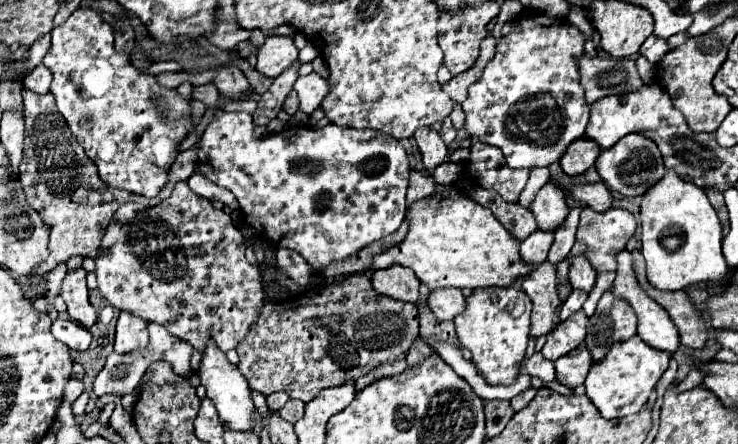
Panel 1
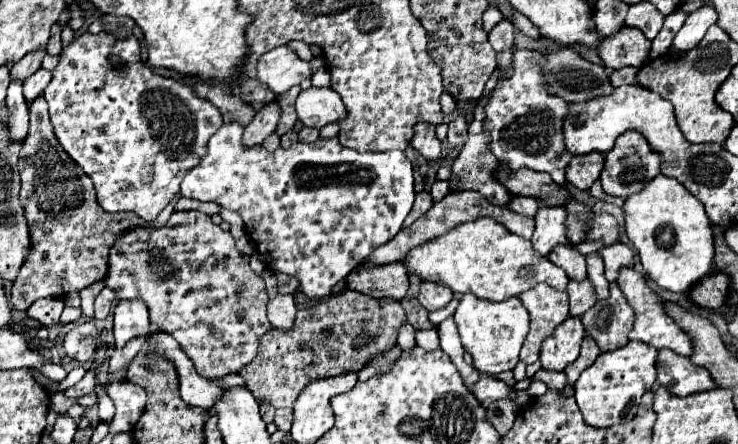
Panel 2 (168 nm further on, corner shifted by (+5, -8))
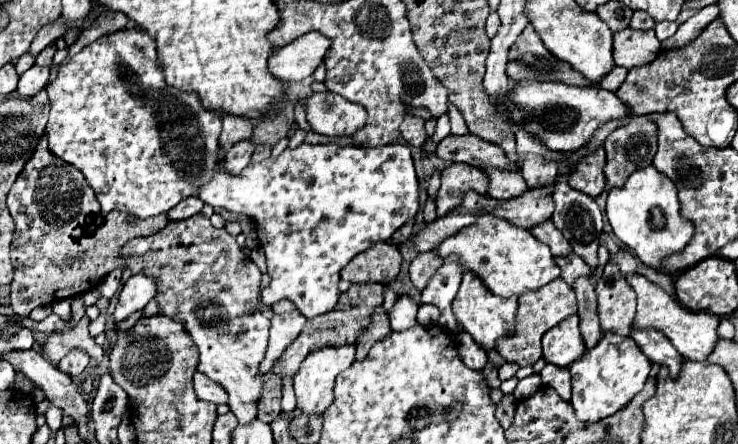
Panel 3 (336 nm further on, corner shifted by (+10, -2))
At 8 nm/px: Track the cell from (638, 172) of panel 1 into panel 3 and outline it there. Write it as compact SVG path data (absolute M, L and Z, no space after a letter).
M637 116L629 124L613 130L607 136L603 148L605 148L605 154L607 154L607 166L605 166L607 188L621 186L633 172L643 170L651 164L651 160L657 152L657 126L647 116Z

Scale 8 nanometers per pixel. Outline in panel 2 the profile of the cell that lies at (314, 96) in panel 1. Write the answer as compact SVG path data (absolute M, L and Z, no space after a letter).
M308 88L296 100L296 112L304 126L322 128L346 118L348 110L332 88Z

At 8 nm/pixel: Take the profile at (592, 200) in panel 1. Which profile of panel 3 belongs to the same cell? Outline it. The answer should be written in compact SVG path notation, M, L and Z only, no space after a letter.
M473 134L465 136L447 136L437 146L437 156L445 162L465 162L479 170L499 168L499 170L519 170L517 162L509 162L507 154L493 142L485 142Z

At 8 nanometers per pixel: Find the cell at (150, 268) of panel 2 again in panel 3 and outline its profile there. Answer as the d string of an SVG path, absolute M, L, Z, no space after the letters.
M201 212L179 222L167 222L167 226L157 234L131 238L121 248L121 256L125 260L123 266L129 268L131 274L145 274L147 278L153 278L157 286L155 300L159 302L161 314L179 320L199 350L197 370L225 388L229 394L227 404L241 424L251 422L257 416L255 402L261 396L263 384L263 378L259 376L259 364L265 356L269 336L269 320L259 310L261 272L257 264L245 256L245 252L237 246L235 238L225 232L225 228L213 228L209 218Z

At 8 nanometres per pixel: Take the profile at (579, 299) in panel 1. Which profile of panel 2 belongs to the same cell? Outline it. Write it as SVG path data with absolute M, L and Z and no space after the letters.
M588 278L582 280L582 282L570 280L566 292L570 296L570 316L582 316L596 302L594 284Z

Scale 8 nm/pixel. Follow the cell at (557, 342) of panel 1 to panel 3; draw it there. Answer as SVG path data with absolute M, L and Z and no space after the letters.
M573 314L543 334L543 358L549 364L569 366L585 352L583 338L579 334L579 318Z

